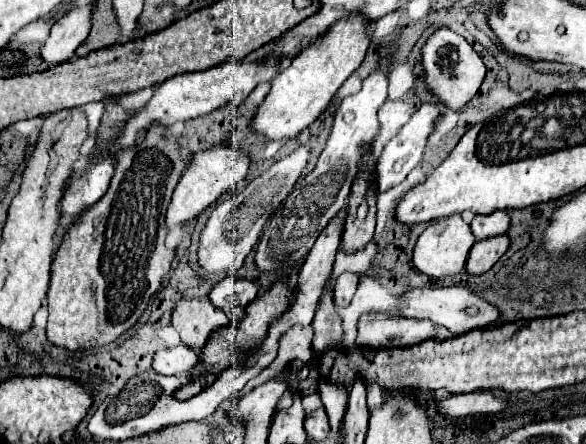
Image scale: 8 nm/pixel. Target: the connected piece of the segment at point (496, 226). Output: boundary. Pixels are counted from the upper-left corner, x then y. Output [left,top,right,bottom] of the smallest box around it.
[471,210,511,240]

